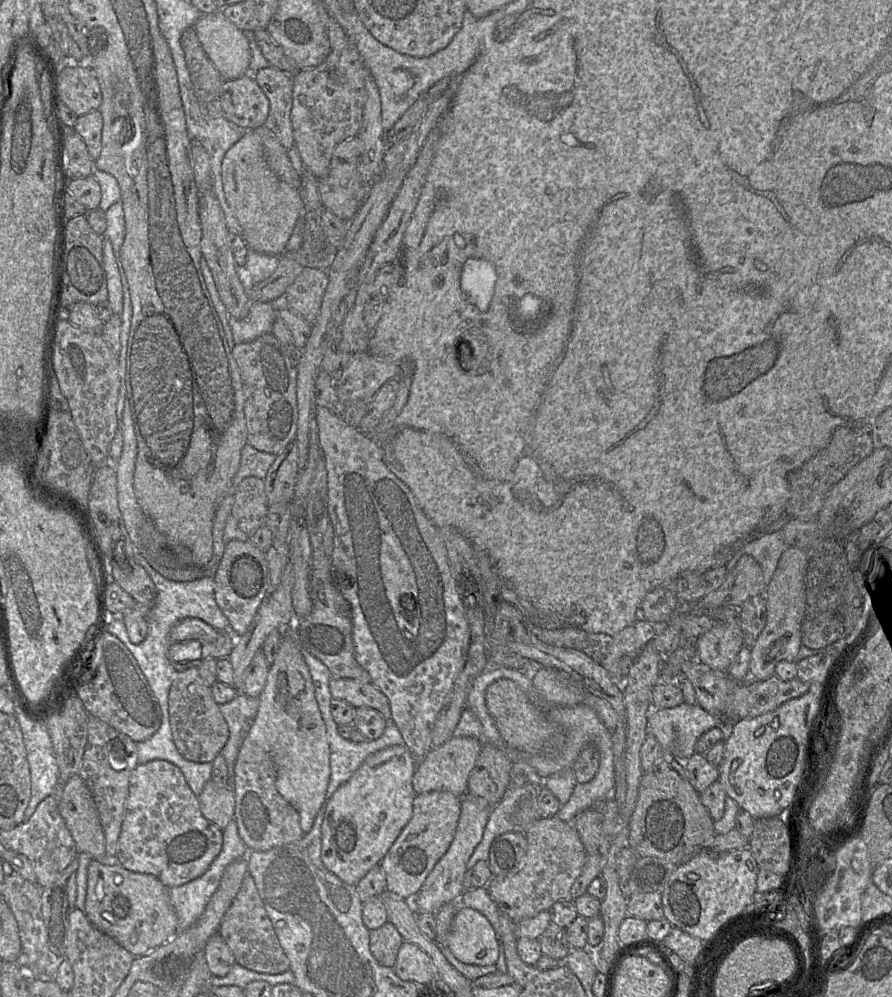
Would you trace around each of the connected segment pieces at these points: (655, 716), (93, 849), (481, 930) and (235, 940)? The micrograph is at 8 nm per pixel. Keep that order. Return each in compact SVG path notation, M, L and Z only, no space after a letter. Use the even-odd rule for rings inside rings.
M682 703L672 708L653 709L648 716L647 733L655 736L667 756L686 761L695 753L695 745L699 737L724 722L728 720L722 720L718 715L704 710L697 703L694 705Z
M74 775L58 789L56 795L51 796L57 797L59 813L75 841L77 851L88 853L99 862L107 862L105 836L99 814L93 796L84 780L79 775Z
M469 907L455 914L447 947L459 961L470 965L495 965L499 956L499 941L489 920Z
M251 875L245 876L242 886L221 922L219 933L232 951L237 964L265 974L282 974L290 970L290 960L280 945Z

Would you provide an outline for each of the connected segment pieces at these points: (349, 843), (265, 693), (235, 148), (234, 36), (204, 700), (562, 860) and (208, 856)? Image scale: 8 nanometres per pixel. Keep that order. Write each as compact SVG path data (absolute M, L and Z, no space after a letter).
M394 745L388 748L382 749L370 755L353 774L353 776L344 784L342 784L331 796L324 820L322 823L322 847L321 847L321 859L325 867L339 877L342 881L350 885L357 885L358 882L372 869L375 865L380 864L388 850L391 848L397 837L400 835L403 828L408 824L413 815L413 803L416 793L414 791L412 780L417 767L417 762L412 756L411 752L405 745Z
M295 622L292 632L284 635L274 662L270 665L266 684L259 695L260 705L248 738L264 750L276 767L276 788L298 812L303 833L308 833L323 804L330 781L330 747L326 725L315 697L314 684L298 642Z
M256 131L246 133L224 155L221 176L226 201L242 227L249 249L281 257L303 213L299 190L281 181L269 168Z
M222 10L202 14L194 27L205 53L224 80L236 79L247 73L251 59L248 39L242 30L226 18Z
M191 667L177 673L169 693L169 716L173 741L179 753L193 762L212 763L224 748L229 737L229 730L227 722L220 713L219 704L212 696L211 687L201 677L198 667Z
M557 815L535 821L523 833L527 839L527 852L518 870L504 877L493 877L486 886L499 911L508 915L513 921L532 918L542 911L549 911L560 900L569 900L571 888L581 874L587 856L573 824L562 821Z
M166 760L138 764L130 775L116 861L125 869L150 874L168 889L203 875L221 852L223 830L208 821L182 771Z

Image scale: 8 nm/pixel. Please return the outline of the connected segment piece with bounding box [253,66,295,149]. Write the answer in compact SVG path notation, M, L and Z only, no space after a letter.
M269 66L267 68L259 69L253 74L253 78L267 96L270 103L269 113L264 126L275 134L286 149L294 147L295 142L290 119L293 103L293 75L279 70L274 66Z

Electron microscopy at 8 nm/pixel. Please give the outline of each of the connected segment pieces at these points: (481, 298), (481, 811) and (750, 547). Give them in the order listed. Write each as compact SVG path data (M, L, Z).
M470 258L464 262L460 275L461 289L470 303L482 304L483 311L491 300L495 281L495 269L489 261Z
M465 793L454 839L443 857L435 864L418 894L411 900L416 914L436 913L443 905L459 899L464 892L463 879L467 863L480 843L492 807L482 798Z
M781 530L767 532L739 549L727 563L728 572L734 568L741 556L752 556L761 566L765 583L770 583L782 553L790 546L784 540Z

